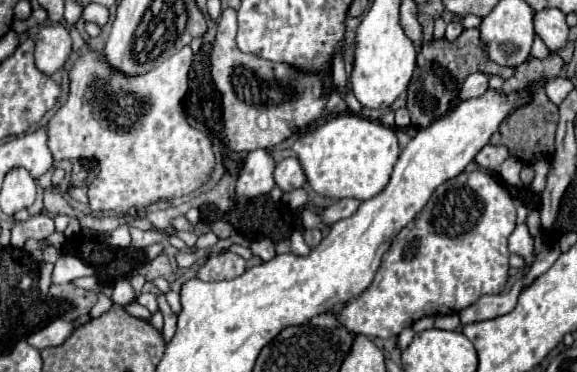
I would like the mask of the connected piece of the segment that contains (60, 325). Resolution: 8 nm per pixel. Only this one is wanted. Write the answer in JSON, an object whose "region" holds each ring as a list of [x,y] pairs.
{"region":[[[56,319],[56,321],[52,321],[50,325],[46,325],[44,329],[36,331],[34,335],[30,335],[30,337],[28,337],[28,343],[30,343],[32,347],[36,347],[36,349],[60,345],[60,343],[64,343],[64,339],[72,333],[72,327],[74,327],[72,323]]]}

